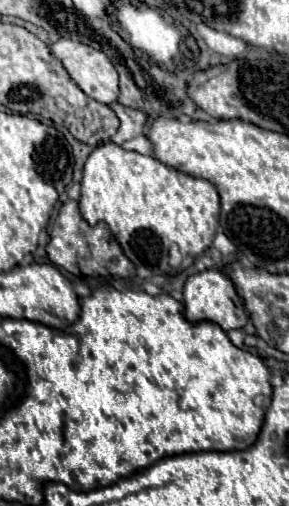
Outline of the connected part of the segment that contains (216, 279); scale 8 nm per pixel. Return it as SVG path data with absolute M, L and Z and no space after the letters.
M206 269L202 273L196 273L192 277L188 277L186 285L184 285L184 305L186 305L186 319L188 321L212 321L216 325L220 325L224 331L230 329L240 329L248 323L248 315L242 303L242 319L238 315L238 305L232 299L234 293L234 283L230 281L228 275L224 275L218 269Z

